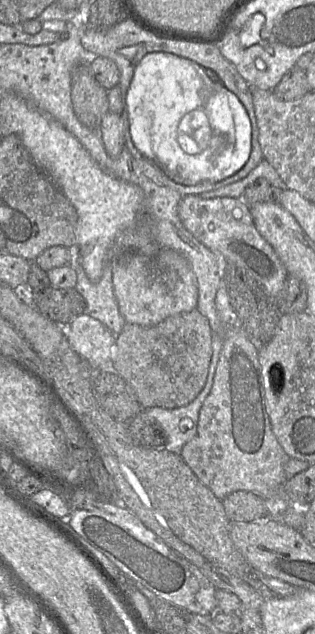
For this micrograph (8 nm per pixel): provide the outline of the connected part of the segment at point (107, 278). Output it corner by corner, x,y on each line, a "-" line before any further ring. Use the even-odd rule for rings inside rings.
78,246
71,248
70,265
77,274
75,289
85,299
84,314
101,322
114,335
118,335
127,323
120,313
112,283
113,259
109,260
97,282
91,282
80,264

